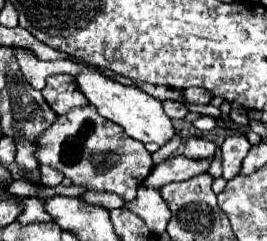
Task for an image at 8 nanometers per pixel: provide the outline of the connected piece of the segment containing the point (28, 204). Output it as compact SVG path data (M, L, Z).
M23 197L25 209L23 213L17 217L17 221L21 225L29 225L29 223L41 223L41 221L51 221L51 215L45 211L43 201L39 197Z

